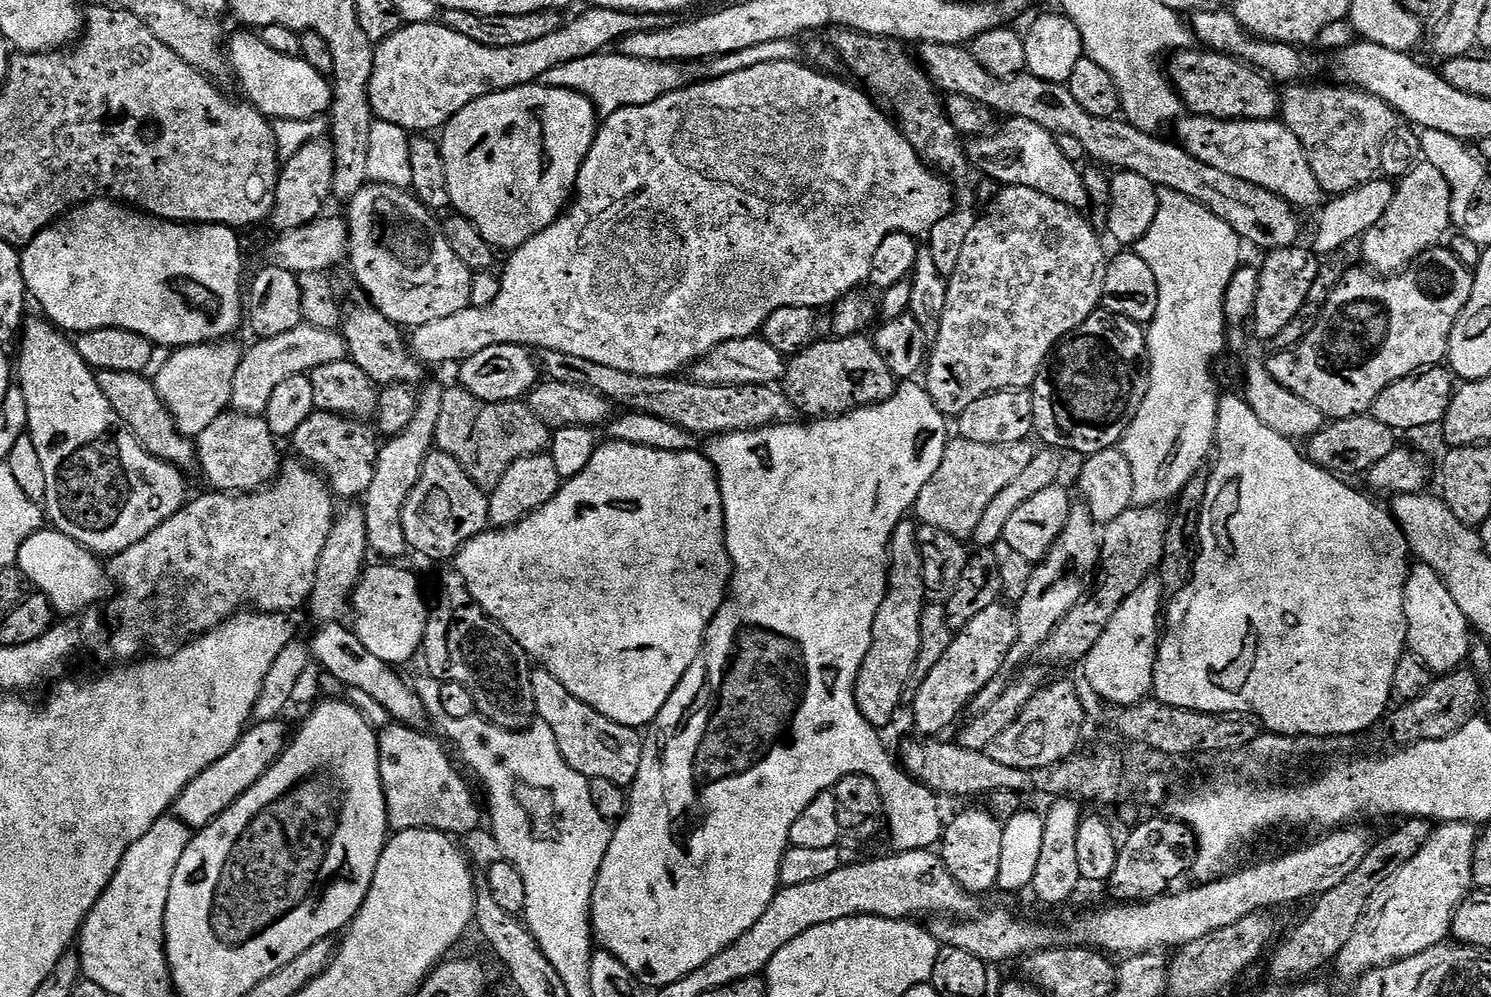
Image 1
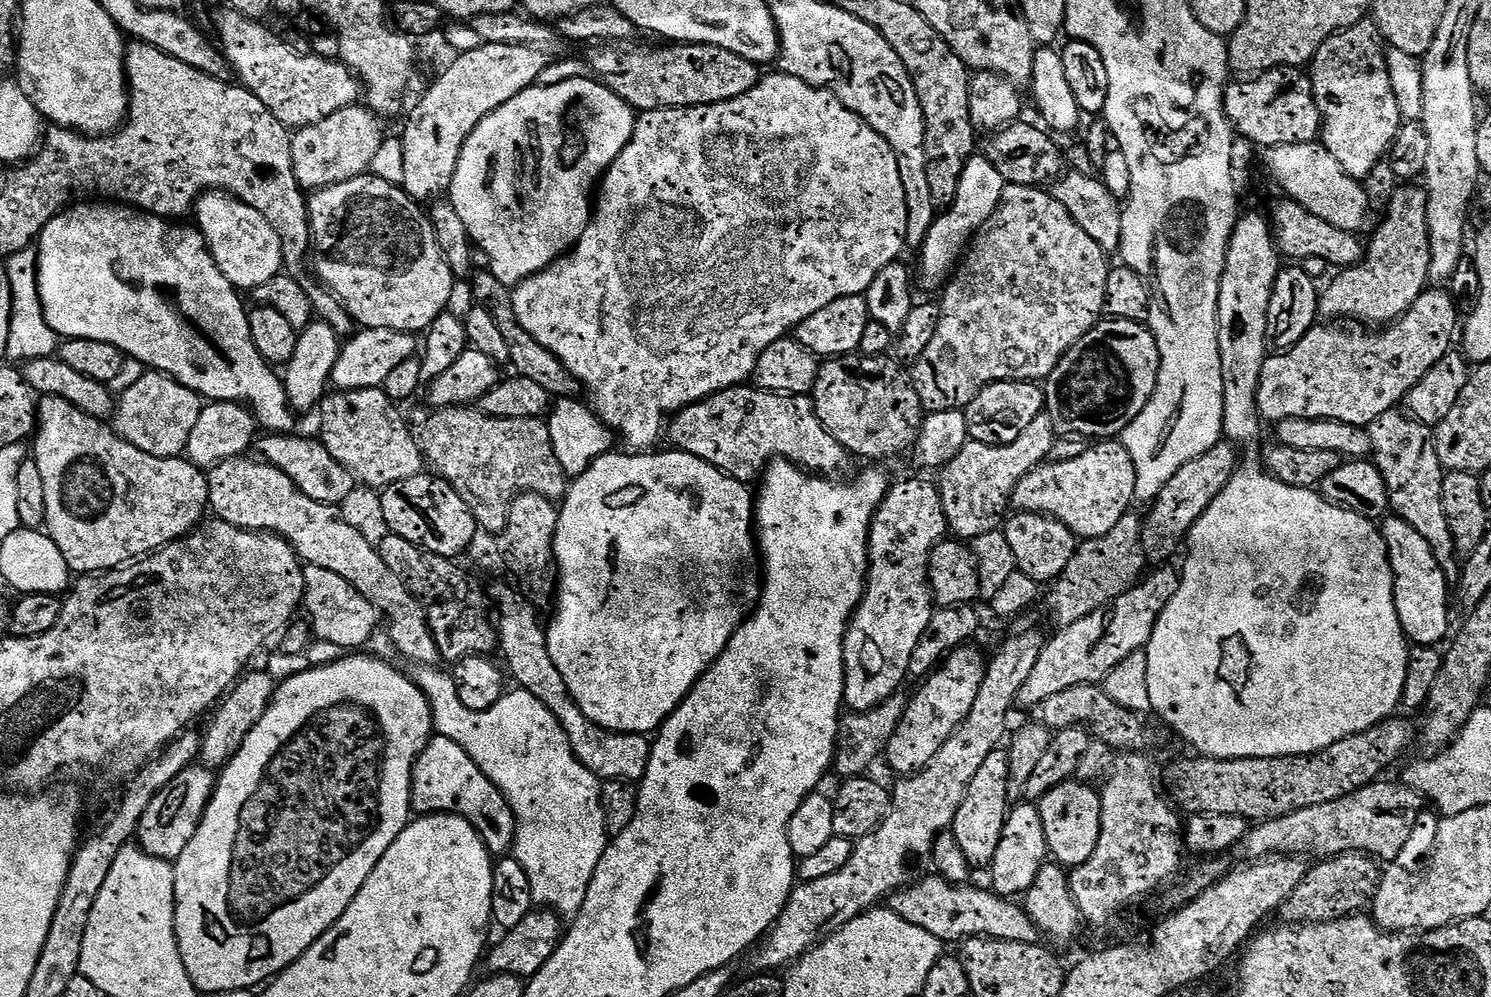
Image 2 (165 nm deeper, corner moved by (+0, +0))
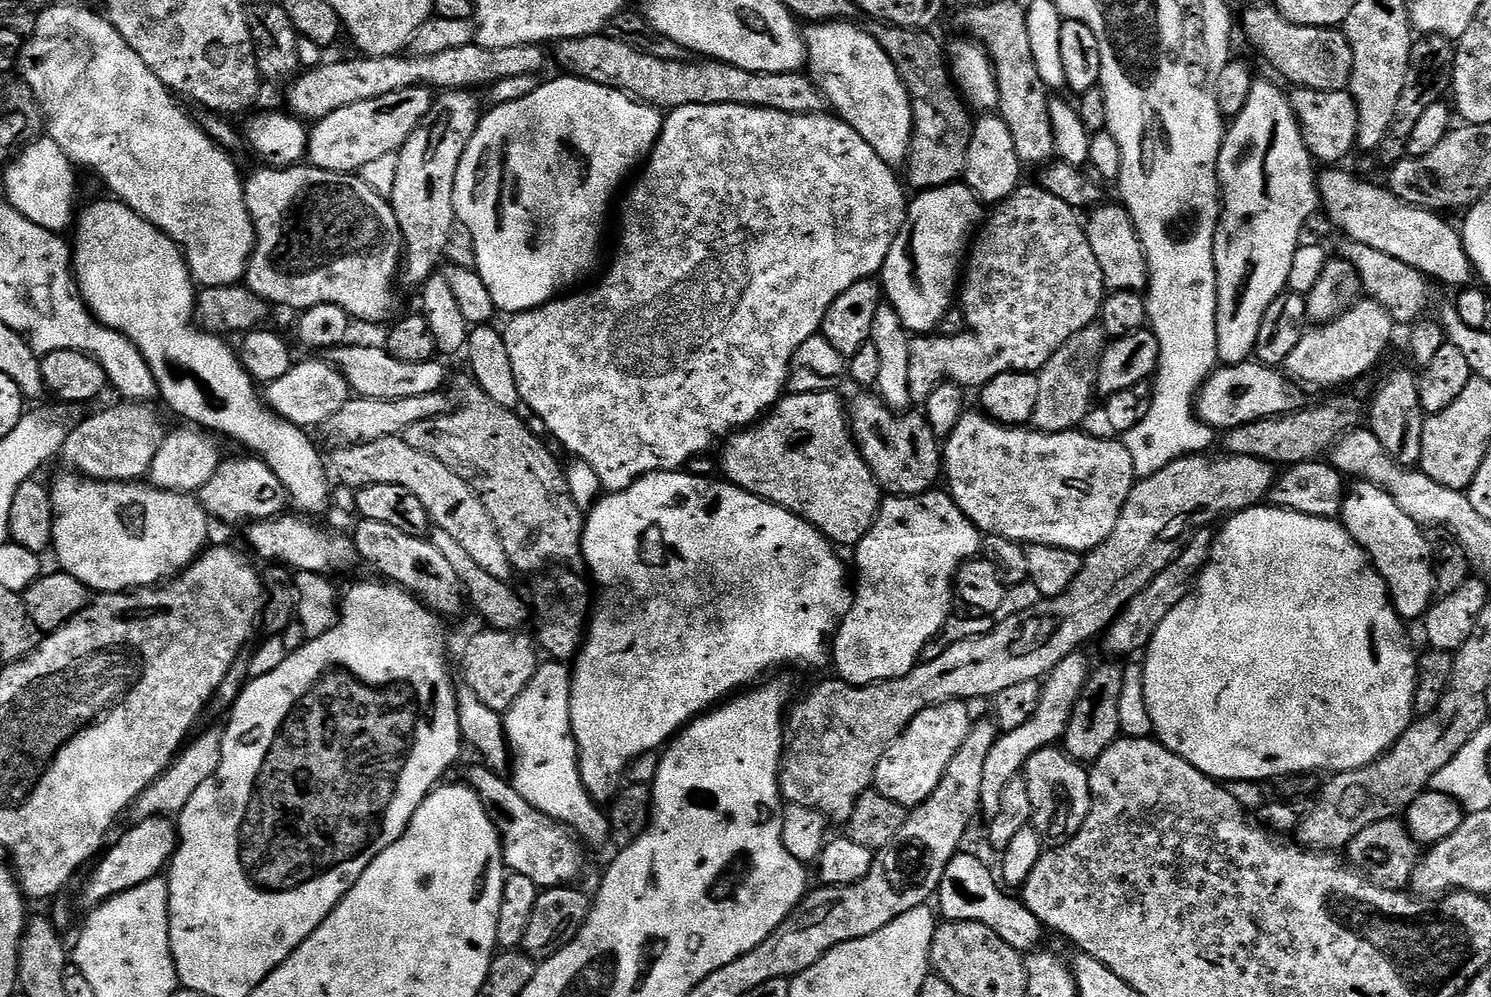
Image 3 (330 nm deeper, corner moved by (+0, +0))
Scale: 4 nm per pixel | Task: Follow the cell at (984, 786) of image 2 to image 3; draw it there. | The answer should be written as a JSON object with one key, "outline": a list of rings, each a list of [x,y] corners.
{"outline":[[[1083,651],[1071,652],[1054,671],[1049,672],[1040,689],[1040,702],[1038,710],[1018,730],[997,735],[994,747],[990,749],[990,755],[986,758],[986,767],[982,770],[982,794],[980,795],[980,812],[985,817],[991,818],[998,814],[1002,793],[1006,786],[1018,775],[1027,764],[1028,759],[1038,750],[1059,745],[1066,734],[1067,724],[1071,720],[1072,711],[1084,690],[1087,682],[1090,665],[1084,657]]]}

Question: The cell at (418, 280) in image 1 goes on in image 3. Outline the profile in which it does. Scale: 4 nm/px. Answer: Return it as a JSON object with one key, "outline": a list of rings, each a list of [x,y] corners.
{"outline":[[[264,166],[261,172],[256,172],[252,177],[247,177],[244,180],[244,201],[246,202],[246,210],[248,211],[248,217],[252,220],[252,228],[256,231],[256,245],[252,248],[252,258],[248,262],[248,270],[246,273],[246,286],[254,294],[258,294],[263,300],[268,301],[269,305],[276,306],[281,304],[284,308],[300,308],[299,310],[307,310],[314,306],[322,306],[323,304],[329,304],[330,306],[338,306],[348,317],[353,321],[365,320],[368,324],[380,324],[392,311],[396,308],[396,284],[398,288],[398,277],[402,272],[402,241],[400,239],[400,227],[398,226],[396,215],[392,209],[391,203],[385,197],[380,196],[370,186],[366,186],[366,182],[360,179],[359,175],[349,174],[346,172],[327,172],[321,168],[314,168],[311,166],[293,166],[293,167],[271,167]]]}

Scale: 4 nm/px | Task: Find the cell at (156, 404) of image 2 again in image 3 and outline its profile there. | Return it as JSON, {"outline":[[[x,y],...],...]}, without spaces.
{"outline":[[[119,402],[113,408],[105,412],[96,412],[85,415],[79,424],[69,431],[62,460],[69,464],[69,469],[75,470],[79,475],[86,476],[90,480],[101,482],[136,482],[147,477],[152,471],[154,454],[162,446],[166,435],[166,428],[160,425],[160,420],[151,412],[149,405],[144,402]]]}

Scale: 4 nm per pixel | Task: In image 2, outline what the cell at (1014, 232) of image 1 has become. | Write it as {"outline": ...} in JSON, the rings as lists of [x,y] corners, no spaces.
{"outline":[[[1005,184],[1002,198],[998,202],[994,214],[990,214],[988,221],[972,237],[958,267],[953,271],[943,289],[944,300],[939,301],[938,331],[934,334],[930,346],[926,346],[922,358],[918,358],[911,365],[911,381],[914,390],[918,392],[918,398],[921,399],[922,408],[929,413],[955,412],[967,408],[970,402],[974,402],[974,398],[982,389],[994,382],[1003,380],[1040,382],[1047,378],[1054,370],[1054,366],[1058,366],[1058,362],[1066,354],[1066,350],[1070,350],[1070,346],[1074,346],[1074,342],[1078,342],[1078,338],[1082,338],[1082,334],[1090,331],[1095,324],[1099,324],[1105,315],[1106,278],[1110,267],[1108,260],[1110,260],[1109,253],[1104,252],[1102,246],[1098,246],[1098,242],[1094,242],[1094,238],[1090,238],[1090,234],[1086,234],[1086,230],[1082,230],[1082,226],[1078,226],[1078,222],[1074,222],[1074,218],[1070,218],[1066,206],[1062,206],[1062,202],[1058,202],[1052,197],[1051,191],[1045,190],[1043,187],[1031,188],[1030,186]]]}

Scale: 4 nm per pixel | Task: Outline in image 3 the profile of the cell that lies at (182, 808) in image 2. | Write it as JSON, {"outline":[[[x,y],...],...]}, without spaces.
{"outline":[[[152,816],[132,827],[112,849],[109,847],[99,857],[100,865],[89,874],[84,884],[84,900],[88,906],[103,904],[134,886],[142,886],[142,882],[157,879],[171,865],[172,857],[176,854],[178,828],[169,817]]]}

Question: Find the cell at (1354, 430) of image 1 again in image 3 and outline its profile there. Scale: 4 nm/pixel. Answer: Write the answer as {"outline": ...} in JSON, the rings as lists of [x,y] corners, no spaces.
{"outline":[[[1197,454],[1178,458],[1174,462],[1162,466],[1162,470],[1158,470],[1158,474],[1150,474],[1149,476],[1137,479],[1126,498],[1126,506],[1122,506],[1122,514],[1118,518],[1118,526],[1114,526],[1114,530],[1110,534],[1110,538],[1106,538],[1106,542],[1102,542],[1097,548],[1092,549],[1091,552],[1084,556],[1084,565],[1078,574],[1078,578],[1074,578],[1074,582],[1070,582],[1070,586],[1062,594],[1041,599],[1040,603],[1034,605],[1032,609],[1028,609],[1024,613],[1016,614],[1005,621],[997,623],[992,631],[987,632],[985,636],[975,636],[969,640],[954,642],[954,646],[950,646],[950,650],[945,650],[939,658],[934,658],[934,662],[921,662],[916,665],[914,670],[910,670],[910,674],[906,674],[902,678],[894,678],[886,682],[878,682],[877,684],[867,684],[865,688],[856,688],[839,678],[822,681],[805,700],[800,700],[797,704],[795,701],[787,713],[786,727],[784,729],[784,758],[780,765],[781,797],[788,804],[797,804],[798,806],[806,806],[810,810],[818,810],[829,821],[835,822],[835,820],[840,820],[840,822],[847,822],[854,810],[854,806],[858,802],[858,798],[873,787],[876,771],[878,770],[878,762],[882,762],[882,754],[886,754],[886,750],[890,750],[890,746],[902,734],[902,730],[906,730],[906,726],[910,726],[912,719],[918,714],[922,714],[922,710],[926,710],[935,704],[941,704],[947,700],[973,702],[972,700],[980,700],[983,696],[995,698],[1002,690],[1007,690],[1010,686],[1018,686],[1018,682],[1043,681],[1049,672],[1056,669],[1058,662],[1062,662],[1062,658],[1066,658],[1071,652],[1081,651],[1085,647],[1083,644],[1087,640],[1094,639],[1096,635],[1097,639],[1101,634],[1107,632],[1111,624],[1115,622],[1117,616],[1123,612],[1124,606],[1129,604],[1142,589],[1150,586],[1153,578],[1162,570],[1166,570],[1166,566],[1172,559],[1185,548],[1186,538],[1195,536],[1198,530],[1211,529],[1213,527],[1211,524],[1216,519],[1219,521],[1229,514],[1245,512],[1248,508],[1263,505],[1272,491],[1277,475],[1277,465],[1272,464],[1269,460],[1254,458],[1253,456],[1220,454],[1220,457],[1215,460],[1212,454]]]}

